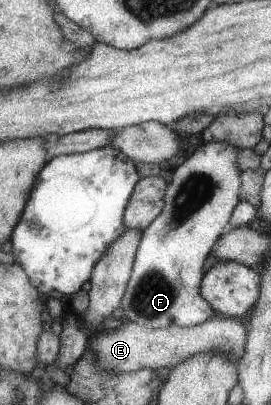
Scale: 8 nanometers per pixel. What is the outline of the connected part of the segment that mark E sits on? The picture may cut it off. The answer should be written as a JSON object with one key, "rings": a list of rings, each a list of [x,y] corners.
{"rings":[[[212,317],[203,324],[189,328],[154,329],[129,321],[115,330],[101,330],[91,334],[88,348],[93,350],[93,354],[95,352],[99,354],[97,362],[101,368],[117,374],[139,372],[143,368],[156,369],[160,366],[173,369],[177,364],[185,362],[187,358],[205,352],[225,352],[240,361],[245,352],[245,344],[249,340],[249,325],[246,319]]]}

